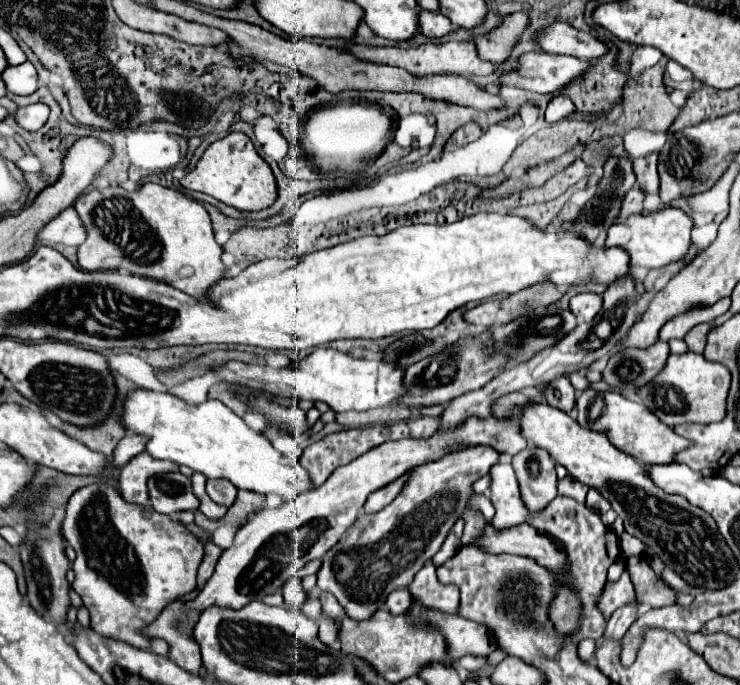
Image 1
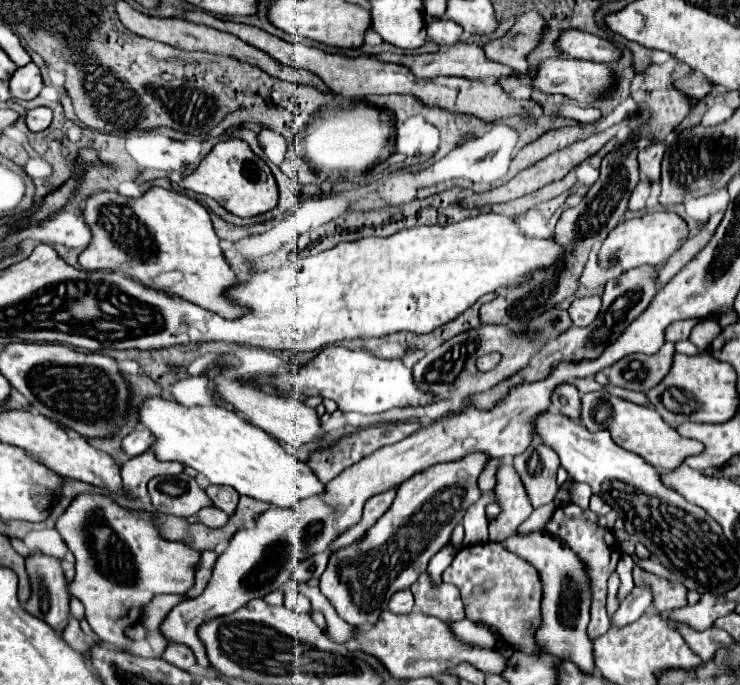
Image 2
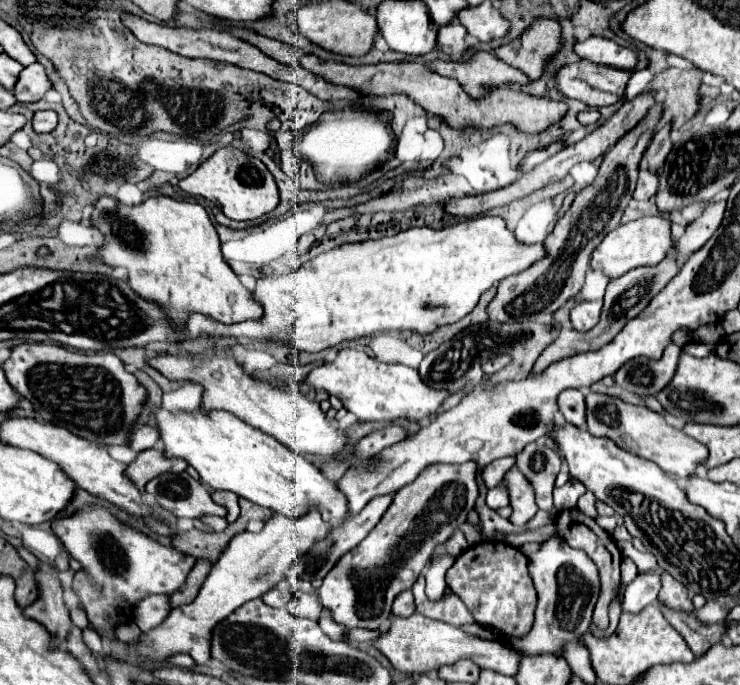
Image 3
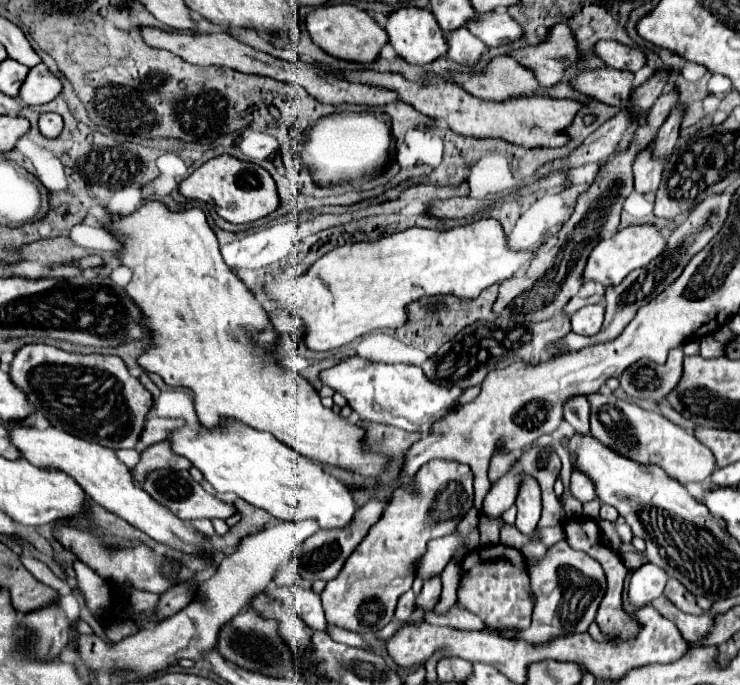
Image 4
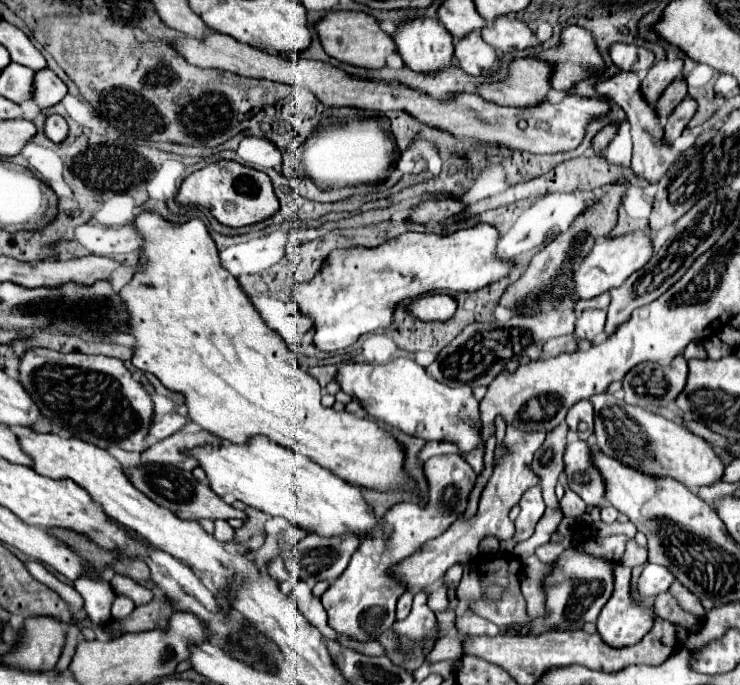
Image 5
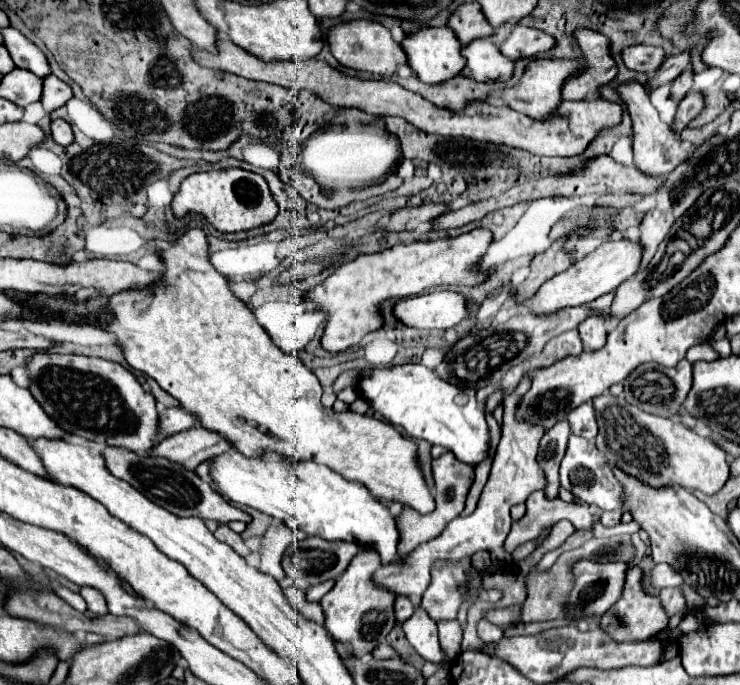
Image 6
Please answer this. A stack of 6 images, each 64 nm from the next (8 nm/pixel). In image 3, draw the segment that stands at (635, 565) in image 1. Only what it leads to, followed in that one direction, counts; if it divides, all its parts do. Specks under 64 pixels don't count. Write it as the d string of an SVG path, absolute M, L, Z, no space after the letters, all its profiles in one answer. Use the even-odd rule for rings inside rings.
M666 572L662 574L662 590L658 594L658 600L676 610L684 610L684 612L694 610L688 590L678 580L672 580L672 576L668 576Z

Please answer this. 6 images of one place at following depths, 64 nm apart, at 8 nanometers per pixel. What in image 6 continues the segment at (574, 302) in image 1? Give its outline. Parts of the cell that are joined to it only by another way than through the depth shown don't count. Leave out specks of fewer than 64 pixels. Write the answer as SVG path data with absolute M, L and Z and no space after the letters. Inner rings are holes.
M590 316L580 324L580 338L586 348L590 350L600 350L606 344L606 334L608 326L602 316Z

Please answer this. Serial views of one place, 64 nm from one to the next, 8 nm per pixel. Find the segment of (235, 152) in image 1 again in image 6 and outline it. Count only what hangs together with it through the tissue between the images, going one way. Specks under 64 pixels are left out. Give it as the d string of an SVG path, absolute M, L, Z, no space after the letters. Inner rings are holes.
M240 168L198 172L188 176L172 200L172 212L176 218L186 214L202 214L218 232L246 232L272 222L278 214L268 184L262 176Z

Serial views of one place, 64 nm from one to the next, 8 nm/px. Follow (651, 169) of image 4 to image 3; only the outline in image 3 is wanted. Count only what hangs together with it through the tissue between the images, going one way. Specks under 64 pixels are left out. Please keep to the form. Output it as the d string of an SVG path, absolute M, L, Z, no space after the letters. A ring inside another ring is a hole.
M638 168L638 186L636 186L634 198L648 200L650 196L656 194L656 186L658 186L658 174L648 168Z

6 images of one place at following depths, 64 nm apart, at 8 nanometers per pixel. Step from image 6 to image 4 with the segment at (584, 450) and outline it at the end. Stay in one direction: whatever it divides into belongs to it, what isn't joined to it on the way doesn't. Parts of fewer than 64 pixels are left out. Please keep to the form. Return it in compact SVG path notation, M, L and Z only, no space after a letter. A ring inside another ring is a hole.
M572 468L572 494L580 500L580 502L592 502L596 496L596 488L592 484L592 480L588 480L588 476L584 476L584 472Z

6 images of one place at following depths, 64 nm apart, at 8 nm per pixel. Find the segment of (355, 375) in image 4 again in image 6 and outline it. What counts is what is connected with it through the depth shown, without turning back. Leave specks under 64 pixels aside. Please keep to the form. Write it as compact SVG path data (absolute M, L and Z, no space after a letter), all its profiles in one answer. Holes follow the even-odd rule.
M404 364L392 368L366 370L358 382L360 394L380 412L386 422L400 426L412 438L428 440L448 448L460 462L476 468L490 452L490 430L484 412L476 402L474 388L460 388L436 376L434 370L422 364Z

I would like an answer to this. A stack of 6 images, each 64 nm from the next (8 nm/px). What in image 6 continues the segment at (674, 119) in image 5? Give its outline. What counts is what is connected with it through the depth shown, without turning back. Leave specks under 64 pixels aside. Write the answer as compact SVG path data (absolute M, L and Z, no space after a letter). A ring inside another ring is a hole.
M690 90L682 102L678 104L678 114L676 114L676 124L674 124L674 130L676 132L682 132L682 128L694 118L698 116L702 110L704 110L704 96L700 90Z

